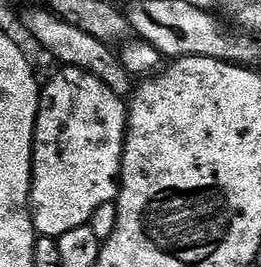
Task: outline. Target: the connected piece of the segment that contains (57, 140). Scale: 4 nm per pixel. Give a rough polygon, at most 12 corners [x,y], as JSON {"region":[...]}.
{"region":[[66,66],[41,92],[40,237],[116,203],[126,103]]}

